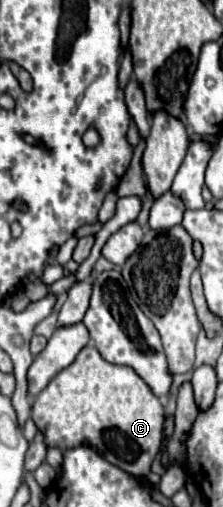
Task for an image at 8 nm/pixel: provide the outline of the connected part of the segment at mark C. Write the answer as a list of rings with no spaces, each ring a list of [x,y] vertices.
[[[86,345],[76,361],[62,369],[36,397],[32,403],[32,419],[44,433],[46,445],[62,451],[88,445],[110,463],[138,477],[150,473],[150,465],[162,445],[164,409],[160,399],[132,367],[104,361],[94,345]]]

